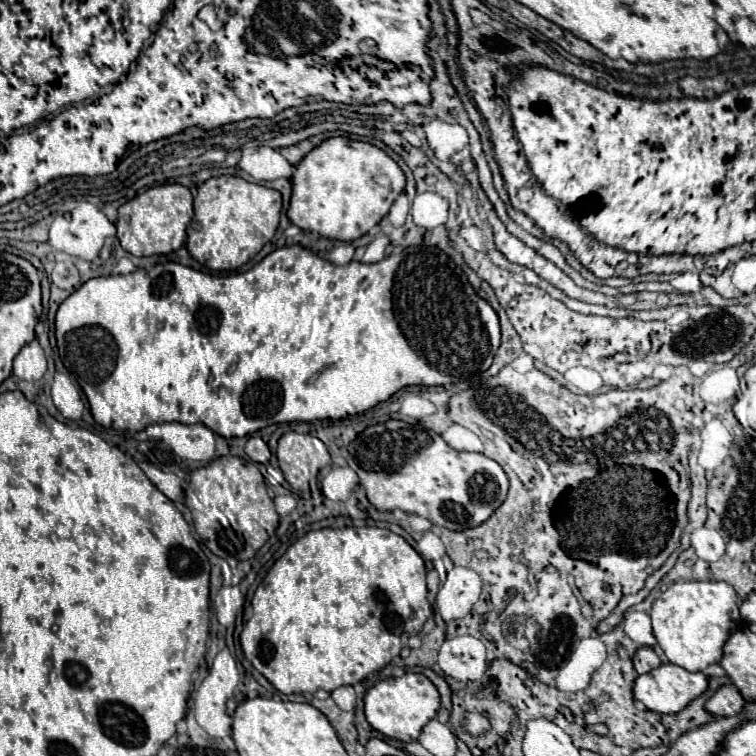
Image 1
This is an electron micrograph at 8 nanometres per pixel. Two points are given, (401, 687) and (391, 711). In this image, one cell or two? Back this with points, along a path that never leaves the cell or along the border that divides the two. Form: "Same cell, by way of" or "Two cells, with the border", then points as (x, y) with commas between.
Same cell, by way of (405, 702)

